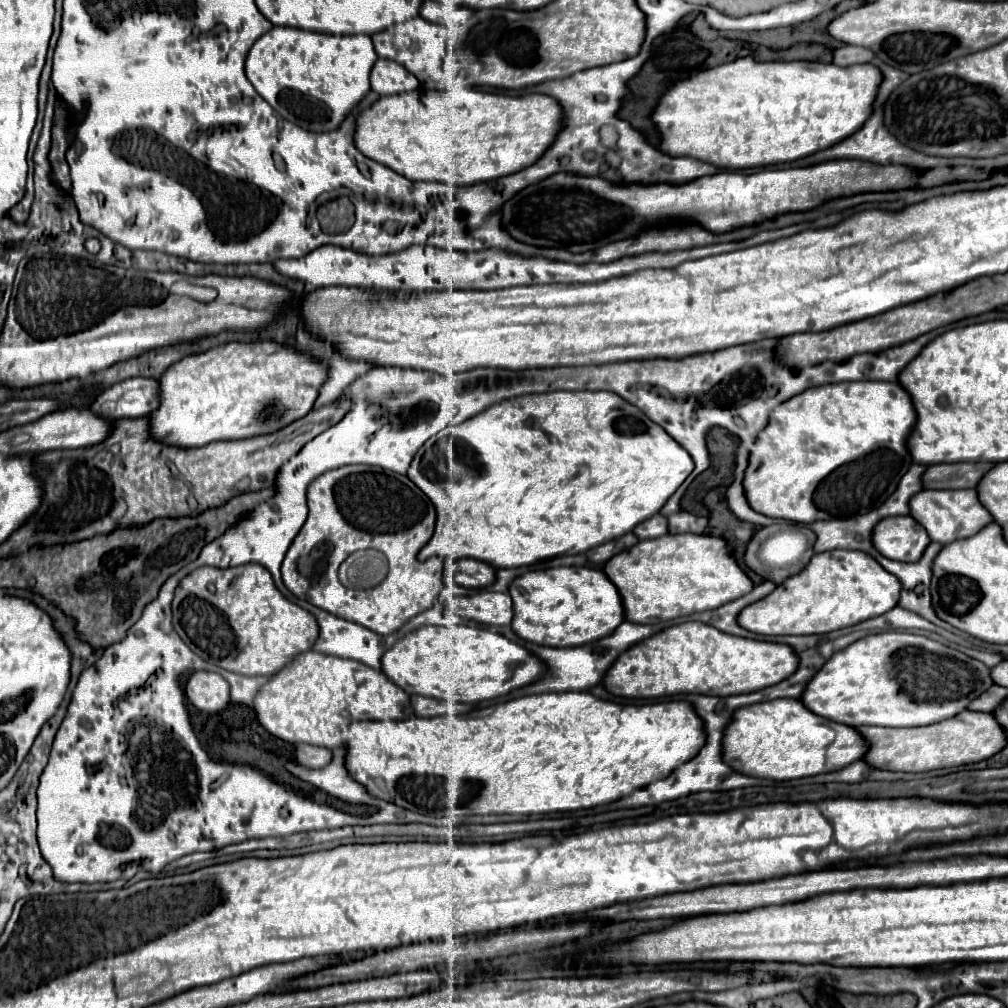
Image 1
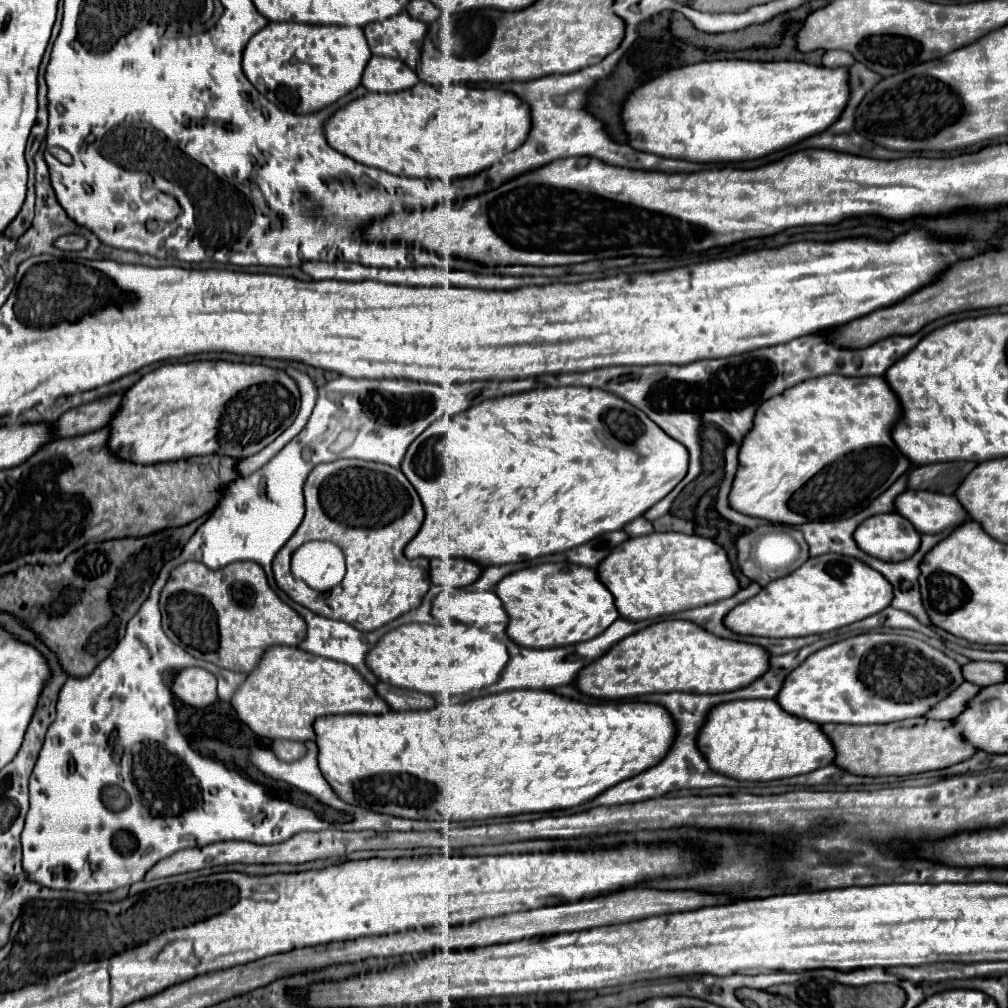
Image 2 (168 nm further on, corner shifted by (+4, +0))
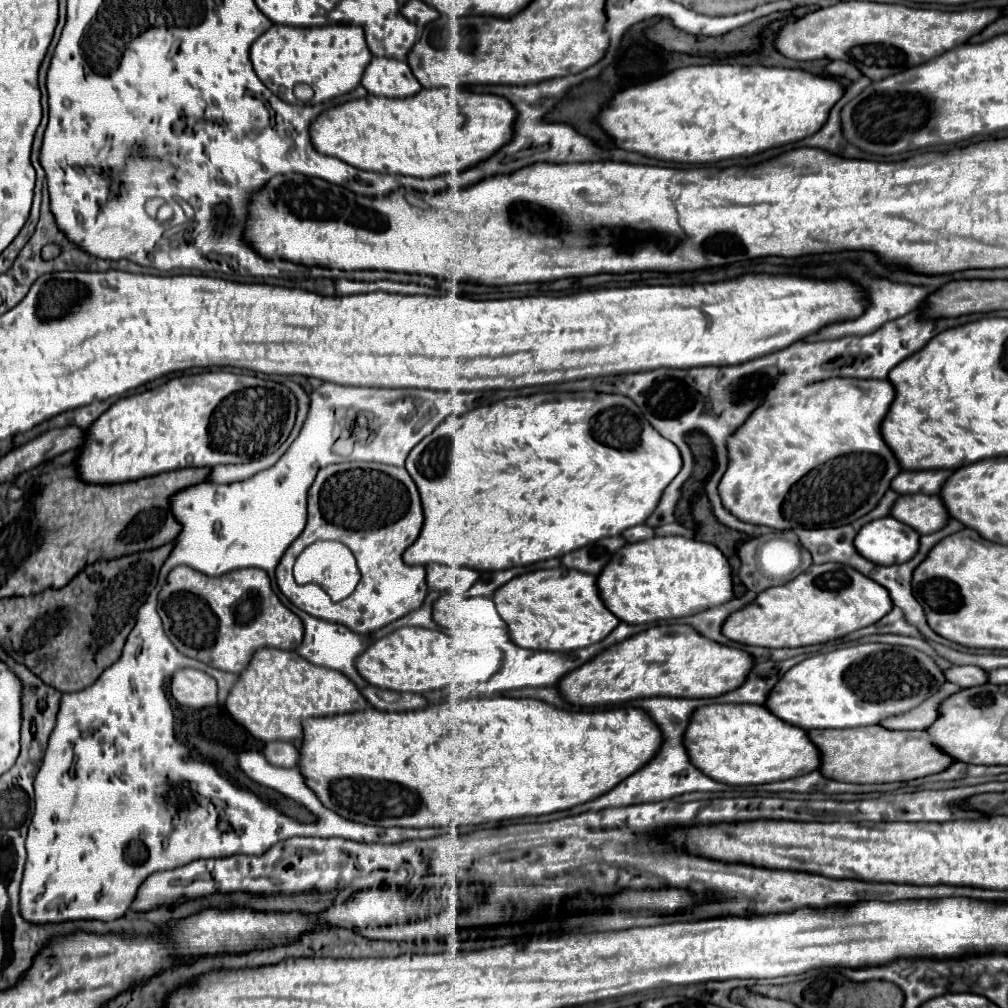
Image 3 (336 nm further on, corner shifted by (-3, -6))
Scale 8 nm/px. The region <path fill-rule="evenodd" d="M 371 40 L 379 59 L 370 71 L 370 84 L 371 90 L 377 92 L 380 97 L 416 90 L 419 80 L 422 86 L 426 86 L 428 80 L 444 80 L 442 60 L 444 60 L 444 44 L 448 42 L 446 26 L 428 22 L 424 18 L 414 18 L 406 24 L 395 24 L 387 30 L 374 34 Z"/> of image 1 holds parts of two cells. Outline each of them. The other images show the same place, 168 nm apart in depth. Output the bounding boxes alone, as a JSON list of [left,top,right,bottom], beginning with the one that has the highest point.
[[371,18,448,86],[370,58,418,97]]

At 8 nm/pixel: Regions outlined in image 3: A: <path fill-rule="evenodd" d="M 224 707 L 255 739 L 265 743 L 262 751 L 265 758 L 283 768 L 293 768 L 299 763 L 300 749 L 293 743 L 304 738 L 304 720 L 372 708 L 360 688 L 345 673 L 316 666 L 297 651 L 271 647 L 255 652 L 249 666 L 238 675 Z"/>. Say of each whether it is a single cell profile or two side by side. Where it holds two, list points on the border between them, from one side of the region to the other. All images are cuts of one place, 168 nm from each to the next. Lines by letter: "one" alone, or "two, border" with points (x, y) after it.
A: two, border (265, 743), (273, 740), (290, 741), (292, 743)

